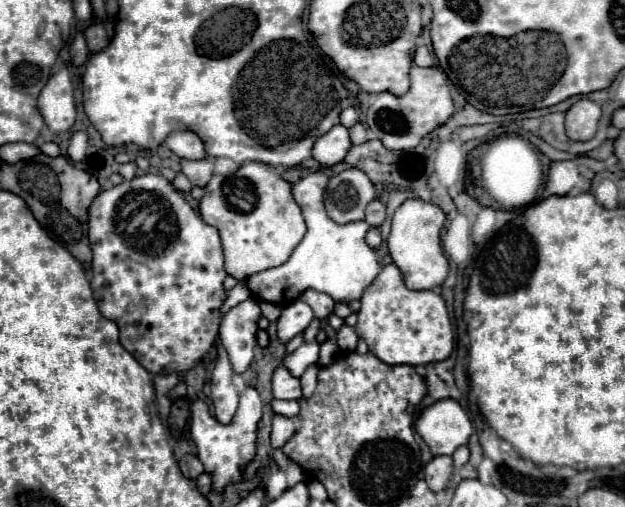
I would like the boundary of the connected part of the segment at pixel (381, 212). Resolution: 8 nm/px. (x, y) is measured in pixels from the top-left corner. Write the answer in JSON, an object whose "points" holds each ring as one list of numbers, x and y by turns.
{"points":[[379,199,371,201,371,203,367,205,367,217,365,217,365,221,367,221,371,227,379,227,379,225,383,223,383,219,385,219,385,205,383,205]]}

